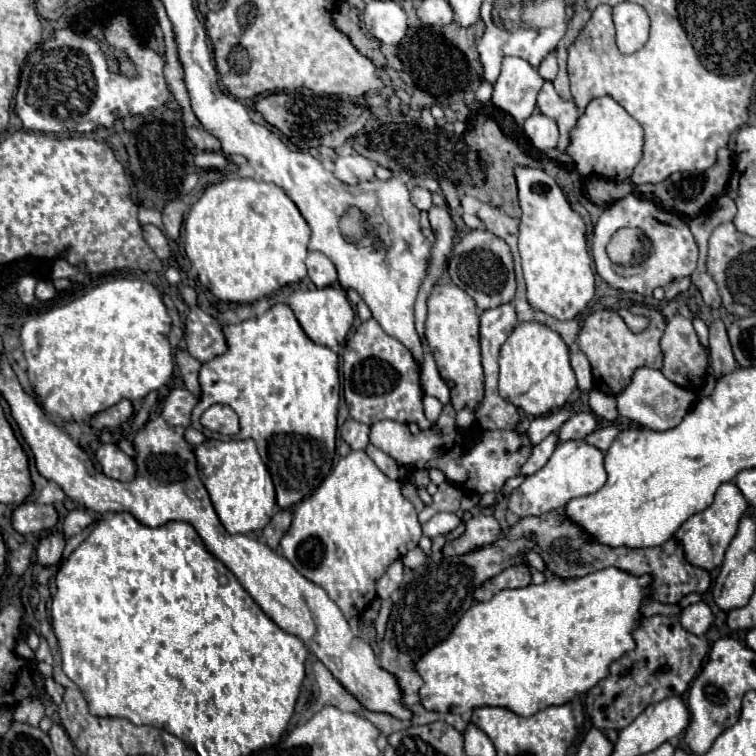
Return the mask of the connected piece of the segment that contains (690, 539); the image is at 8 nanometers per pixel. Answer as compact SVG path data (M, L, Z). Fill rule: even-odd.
M730 481L730 483L722 483L716 491L716 497L714 497L714 503L710 507L706 507L704 511L700 513L694 513L676 533L674 533L674 539L680 541L680 545L684 547L684 553L686 553L686 559L696 565L696 567L702 567L706 571L712 571L716 567L722 565L724 561L724 553L730 545L730 541L734 539L736 531L738 531L738 523L740 523L740 517L746 513L748 509L748 501L744 499L744 495L740 493L740 489Z

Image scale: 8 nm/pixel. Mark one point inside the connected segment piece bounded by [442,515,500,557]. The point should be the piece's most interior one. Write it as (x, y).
(482, 530)

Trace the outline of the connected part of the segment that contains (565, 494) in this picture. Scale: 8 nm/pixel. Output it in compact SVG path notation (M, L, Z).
M582 439L580 441L564 441L564 443L558 443L552 457L540 471L526 477L522 481L522 485L512 491L508 509L514 511L518 517L558 511L574 497L586 497L586 495L596 493L604 483L606 483L604 451L596 449L594 445L588 445Z

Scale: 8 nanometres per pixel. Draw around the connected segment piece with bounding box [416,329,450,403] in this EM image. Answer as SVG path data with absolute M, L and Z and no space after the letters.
M416 329L422 337L422 343L424 343L424 365L422 365L422 373L420 373L420 383L422 383L422 389L426 395L432 395L436 399L440 399L442 403L448 403L450 401L450 391L446 387L446 383L442 381L438 369L436 369L436 363L432 359L432 353L428 351L426 347L426 339L424 339L424 329Z

